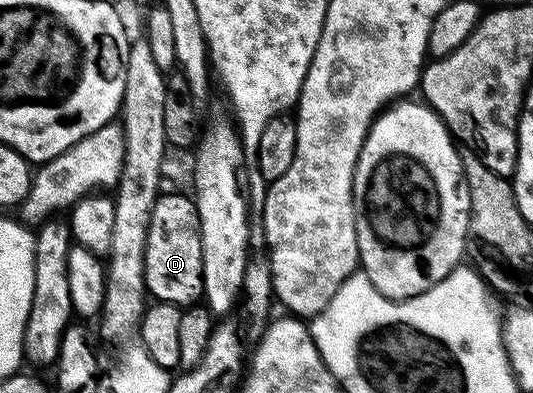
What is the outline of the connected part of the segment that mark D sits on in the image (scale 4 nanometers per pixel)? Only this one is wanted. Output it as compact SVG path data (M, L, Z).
M160 193L149 220L143 253L147 293L154 301L171 302L180 308L194 307L204 297L202 234L194 201L183 194Z

